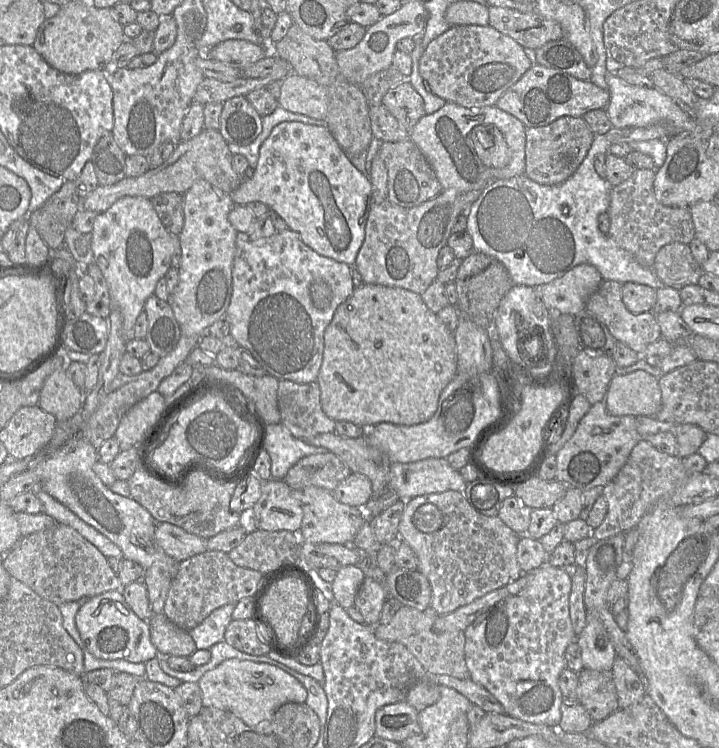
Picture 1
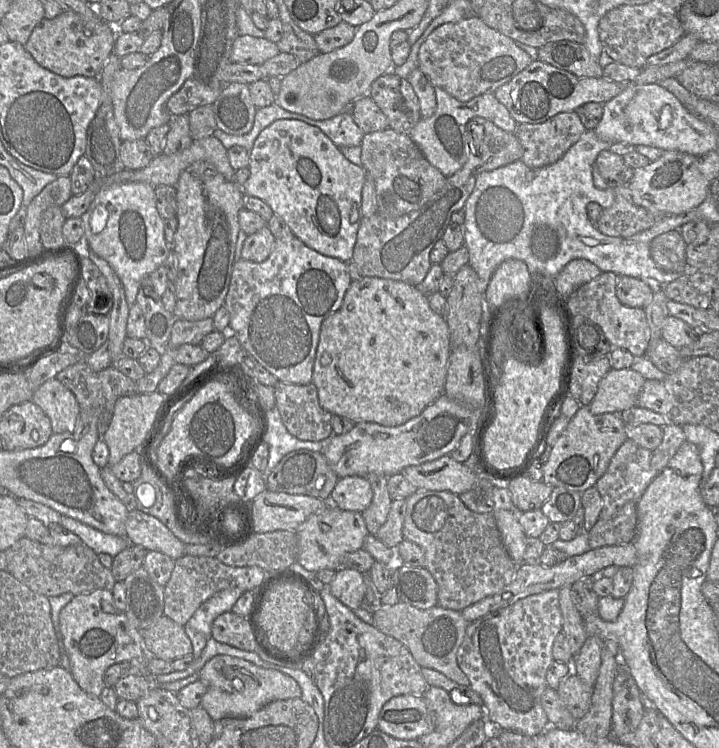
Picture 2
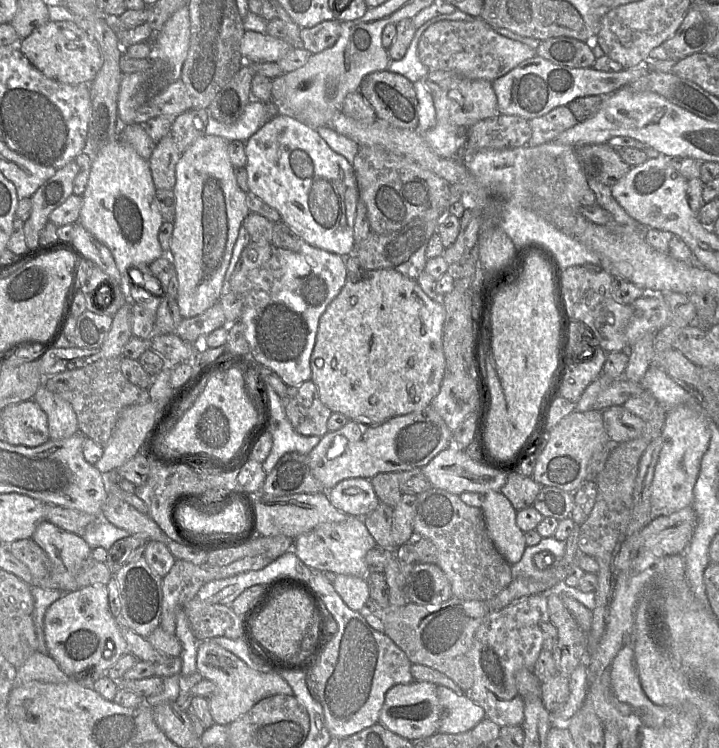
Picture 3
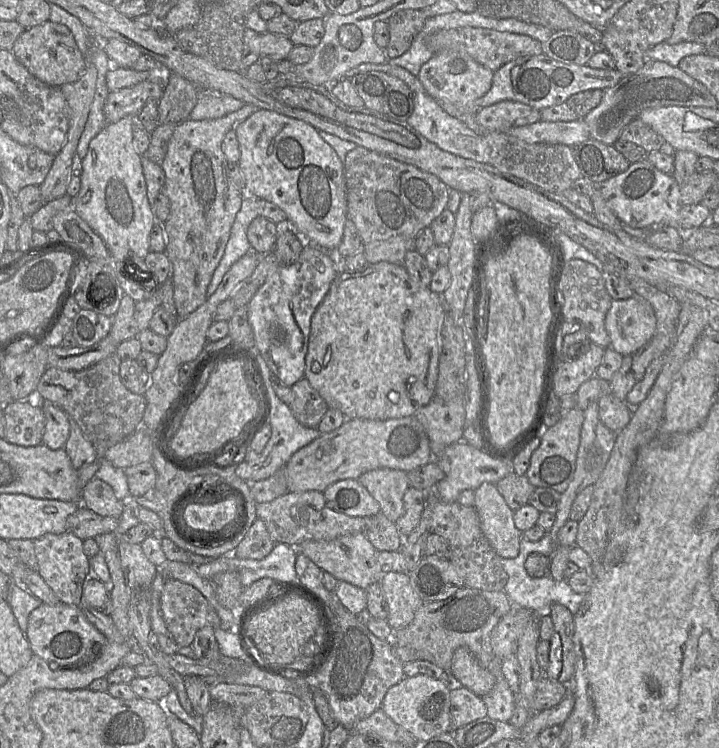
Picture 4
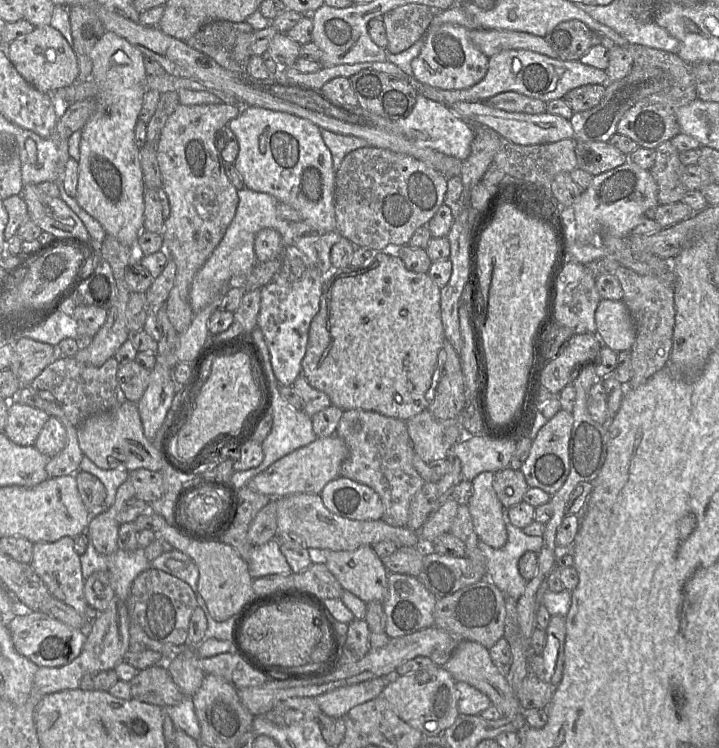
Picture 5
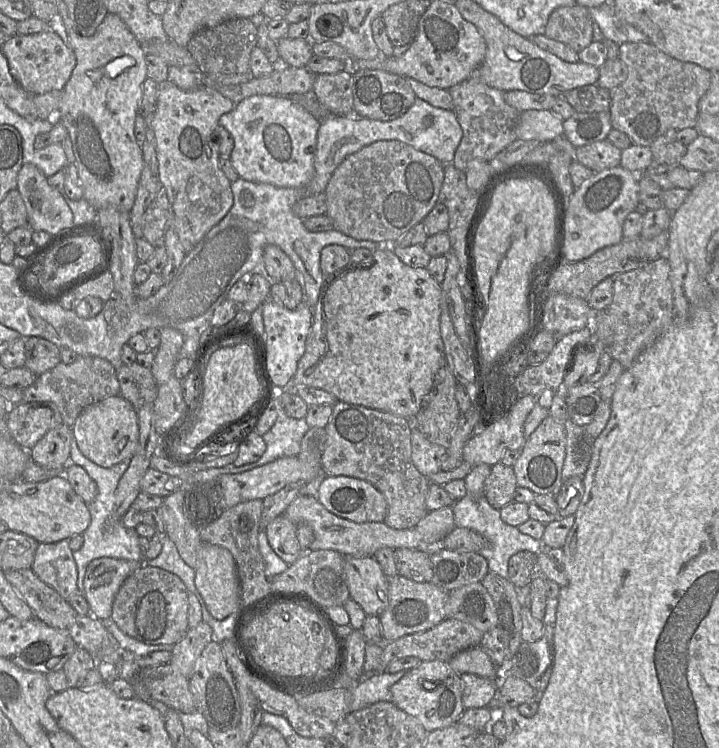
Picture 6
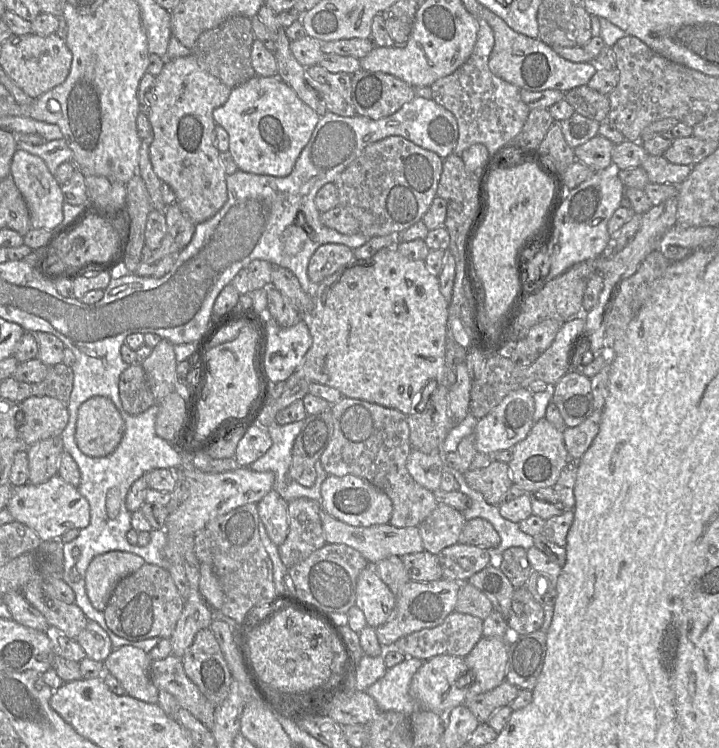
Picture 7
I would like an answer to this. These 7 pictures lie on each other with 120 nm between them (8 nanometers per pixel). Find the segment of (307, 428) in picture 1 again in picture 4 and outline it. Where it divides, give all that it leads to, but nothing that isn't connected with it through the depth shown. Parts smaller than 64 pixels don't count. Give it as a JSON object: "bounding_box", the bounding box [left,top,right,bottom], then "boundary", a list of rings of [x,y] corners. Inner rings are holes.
{"bounding_box":[289,377,328,428],"boundary":[[[303,377],[292,385],[294,399],[289,404],[297,421],[305,427],[317,428],[328,410],[326,401]]]}

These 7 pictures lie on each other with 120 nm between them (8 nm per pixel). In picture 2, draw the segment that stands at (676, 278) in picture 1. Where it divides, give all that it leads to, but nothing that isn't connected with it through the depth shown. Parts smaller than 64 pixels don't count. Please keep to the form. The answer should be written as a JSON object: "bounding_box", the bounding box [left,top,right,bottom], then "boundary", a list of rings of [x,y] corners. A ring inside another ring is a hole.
{"bounding_box":[651,230,688,272],"boundary":[[[670,230],[651,241],[651,257],[655,264],[665,271],[688,272],[686,245],[679,230]]]}

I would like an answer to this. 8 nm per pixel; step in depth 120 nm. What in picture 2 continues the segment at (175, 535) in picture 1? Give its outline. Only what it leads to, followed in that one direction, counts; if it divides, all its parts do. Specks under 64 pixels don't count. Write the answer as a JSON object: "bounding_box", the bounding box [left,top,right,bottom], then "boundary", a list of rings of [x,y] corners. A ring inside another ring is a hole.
{"bounding_box":[125,509,186,560],"boundary":[[[129,509],[125,523],[127,538],[147,551],[166,554],[173,560],[183,557],[186,545],[156,517],[138,509]]]}

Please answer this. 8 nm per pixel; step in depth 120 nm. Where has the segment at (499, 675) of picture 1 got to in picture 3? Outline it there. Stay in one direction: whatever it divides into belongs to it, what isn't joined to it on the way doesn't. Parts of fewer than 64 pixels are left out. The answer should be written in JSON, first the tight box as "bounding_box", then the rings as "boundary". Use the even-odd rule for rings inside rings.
{"bounding_box":[466,594,549,727],"boundary":[[[536,594],[520,598],[500,610],[490,611],[475,632],[472,645],[467,652],[467,658],[472,665],[474,684],[466,694],[484,709],[488,719],[500,727],[521,726],[524,721],[524,699],[518,692],[515,674],[522,668],[533,671],[543,650],[543,625],[549,621],[548,597]]]}

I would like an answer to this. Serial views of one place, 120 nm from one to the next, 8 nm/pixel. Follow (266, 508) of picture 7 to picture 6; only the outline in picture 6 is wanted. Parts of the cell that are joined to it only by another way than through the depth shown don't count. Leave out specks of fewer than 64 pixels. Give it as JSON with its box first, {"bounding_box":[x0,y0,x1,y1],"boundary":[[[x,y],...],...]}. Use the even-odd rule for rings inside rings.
{"bounding_box":[264,515,302,564],"boundary":[[[284,515],[276,517],[264,530],[271,548],[287,564],[293,564],[302,556],[297,539],[297,524]]]}

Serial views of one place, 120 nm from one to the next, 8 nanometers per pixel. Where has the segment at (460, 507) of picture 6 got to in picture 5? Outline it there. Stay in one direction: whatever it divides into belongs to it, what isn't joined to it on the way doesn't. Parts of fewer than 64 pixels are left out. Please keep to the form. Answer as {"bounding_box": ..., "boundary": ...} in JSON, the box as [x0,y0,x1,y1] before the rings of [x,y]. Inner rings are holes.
{"bounding_box":[478,510,543,600],"boundary":[[[505,510],[505,525],[507,529],[507,542],[506,544],[501,548],[493,548],[487,544],[485,544],[483,541],[478,539],[478,548],[483,553],[485,559],[486,559],[486,576],[495,584],[495,586],[502,591],[504,596],[512,597],[515,600],[518,600],[519,597],[523,594],[525,591],[525,587],[527,584],[527,581],[520,575],[518,570],[518,560],[520,557],[527,551],[532,551],[538,554],[541,550],[543,539],[541,536],[529,536],[526,535],[523,532],[523,529],[518,528],[511,524],[509,518],[506,516],[506,510]]]}

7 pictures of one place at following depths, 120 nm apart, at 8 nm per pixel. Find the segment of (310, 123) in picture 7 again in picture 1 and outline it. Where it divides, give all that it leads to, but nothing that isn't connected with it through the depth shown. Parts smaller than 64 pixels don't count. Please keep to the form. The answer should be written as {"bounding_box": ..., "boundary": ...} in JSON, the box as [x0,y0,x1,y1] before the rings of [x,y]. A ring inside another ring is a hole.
{"bounding_box":[230,121,373,266],"boundary":[[[298,121],[276,125],[259,151],[257,166],[251,179],[230,194],[235,205],[259,201],[278,213],[290,230],[297,232],[302,241],[318,254],[349,266],[354,266],[357,253],[365,238],[365,225],[373,206],[372,185],[346,157],[327,127]]]}

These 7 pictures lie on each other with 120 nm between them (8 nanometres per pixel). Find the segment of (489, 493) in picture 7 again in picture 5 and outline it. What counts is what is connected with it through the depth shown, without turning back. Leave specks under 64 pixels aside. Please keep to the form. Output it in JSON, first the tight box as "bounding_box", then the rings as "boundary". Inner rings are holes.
{"bounding_box":[493,467,529,509],"boundary":[[[510,467],[494,474],[493,487],[505,509],[521,503],[529,488],[523,473]]]}

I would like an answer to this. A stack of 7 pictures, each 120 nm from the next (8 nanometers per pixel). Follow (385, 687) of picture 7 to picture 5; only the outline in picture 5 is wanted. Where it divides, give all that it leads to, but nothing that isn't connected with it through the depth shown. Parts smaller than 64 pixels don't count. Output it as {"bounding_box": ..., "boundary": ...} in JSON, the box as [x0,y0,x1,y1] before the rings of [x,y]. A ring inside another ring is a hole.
{"bounding_box":[314,672,399,719],"boundary":[[[392,672],[356,685],[341,687],[314,697],[322,713],[333,719],[343,718],[352,708],[380,696],[384,688],[399,675]]]}

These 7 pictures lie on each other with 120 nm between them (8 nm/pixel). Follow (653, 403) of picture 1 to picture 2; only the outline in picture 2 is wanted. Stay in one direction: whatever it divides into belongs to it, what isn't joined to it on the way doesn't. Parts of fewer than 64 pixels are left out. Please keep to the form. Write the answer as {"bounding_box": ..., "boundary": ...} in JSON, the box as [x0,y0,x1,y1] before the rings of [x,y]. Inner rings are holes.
{"bounding_box":[587,368,646,415],"boundary":[[[631,368],[613,369],[601,379],[592,402],[587,406],[594,415],[604,413],[621,413],[638,406],[638,397],[646,379]]]}

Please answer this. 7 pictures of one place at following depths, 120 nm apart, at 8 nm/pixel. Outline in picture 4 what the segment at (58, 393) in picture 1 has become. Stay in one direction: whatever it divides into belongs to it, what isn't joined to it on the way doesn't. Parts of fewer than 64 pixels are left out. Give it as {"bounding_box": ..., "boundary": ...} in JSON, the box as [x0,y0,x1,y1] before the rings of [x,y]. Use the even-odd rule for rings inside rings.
{"bounding_box":[41,401,70,450],"boundary":[[[41,401],[45,415],[42,444],[52,450],[63,448],[70,433],[69,415],[49,401]]]}

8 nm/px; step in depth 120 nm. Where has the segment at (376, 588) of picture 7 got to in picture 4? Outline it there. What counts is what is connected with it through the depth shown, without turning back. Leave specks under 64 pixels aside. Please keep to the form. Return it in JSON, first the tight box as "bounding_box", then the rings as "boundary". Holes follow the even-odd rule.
{"bounding_box":[296,533,383,590],"boundary":[[[365,533],[350,534],[329,541],[305,541],[296,547],[322,571],[328,572],[338,581],[348,582],[366,590],[372,583],[378,582],[383,572],[377,560],[377,551]]]}

